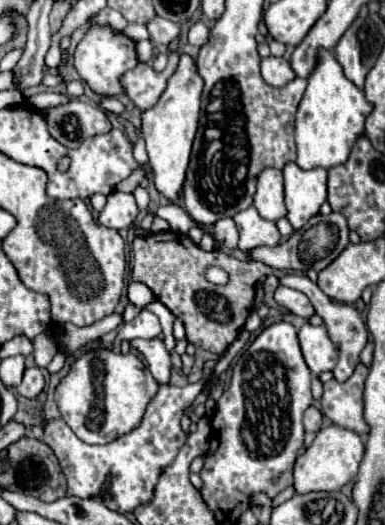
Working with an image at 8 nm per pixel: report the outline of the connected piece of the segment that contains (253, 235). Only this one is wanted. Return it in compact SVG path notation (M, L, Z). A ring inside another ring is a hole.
M249 206L247 210L235 214L233 220L239 230L239 250L243 254L249 254L253 248L259 246L277 246L281 240L275 222L261 218L255 206Z

